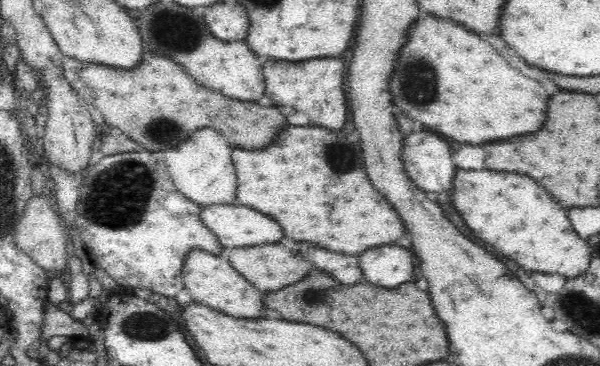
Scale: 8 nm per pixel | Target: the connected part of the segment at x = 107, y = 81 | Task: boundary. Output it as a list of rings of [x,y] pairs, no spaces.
[[[145,52],[143,60],[137,62],[139,66],[133,66],[133,70],[131,68],[125,70],[125,68],[113,68],[101,64],[82,63],[70,56],[64,57],[62,61],[64,77],[73,88],[79,90],[85,103],[91,103],[99,110],[111,128],[123,130],[127,137],[135,142],[141,142],[141,146],[145,146],[149,152],[155,152],[158,156],[166,150],[179,146],[193,132],[203,127],[211,127],[219,131],[233,147],[238,146],[245,148],[245,150],[261,150],[277,136],[277,132],[283,128],[283,122],[285,122],[285,116],[281,112],[277,112],[275,108],[265,108],[258,103],[226,98],[221,93],[199,84],[187,74],[181,64],[169,60],[165,56]]]

